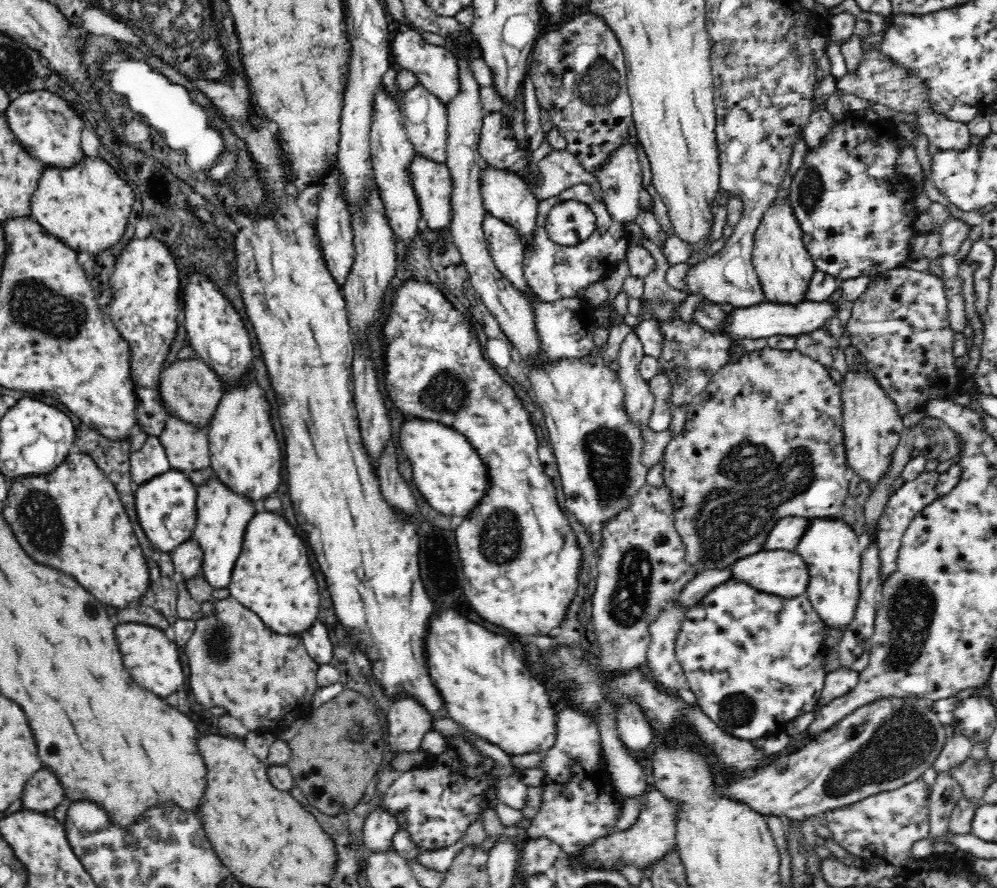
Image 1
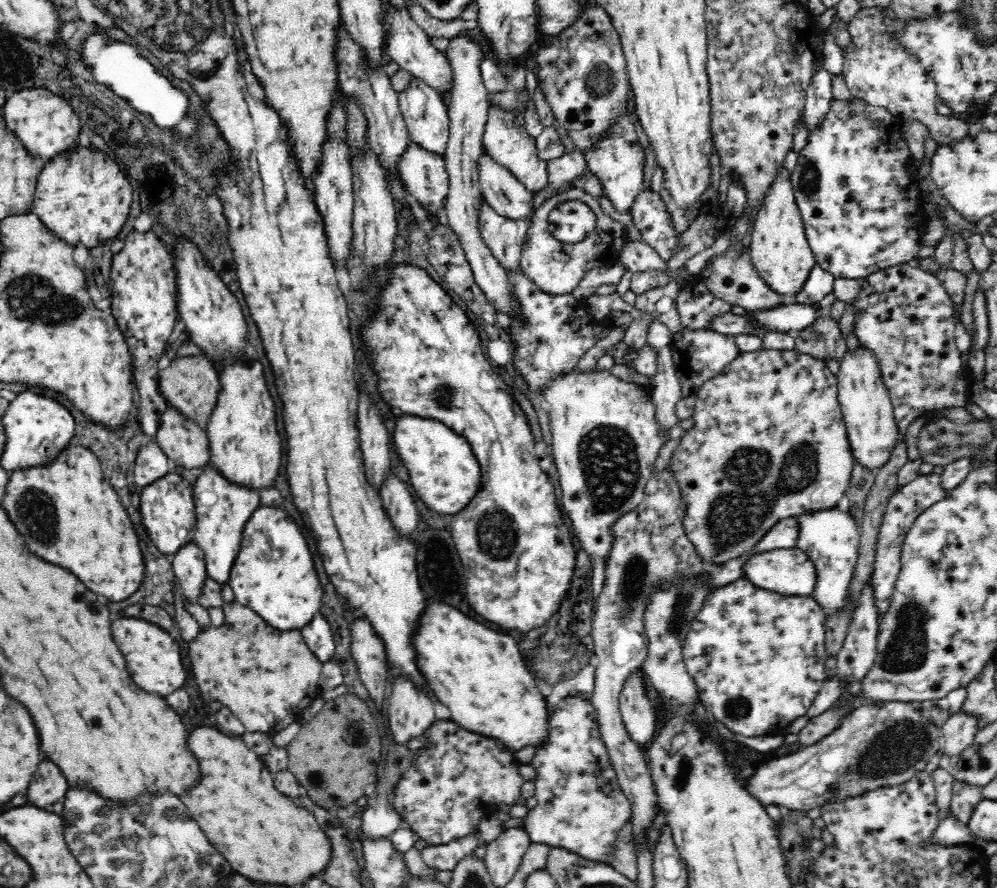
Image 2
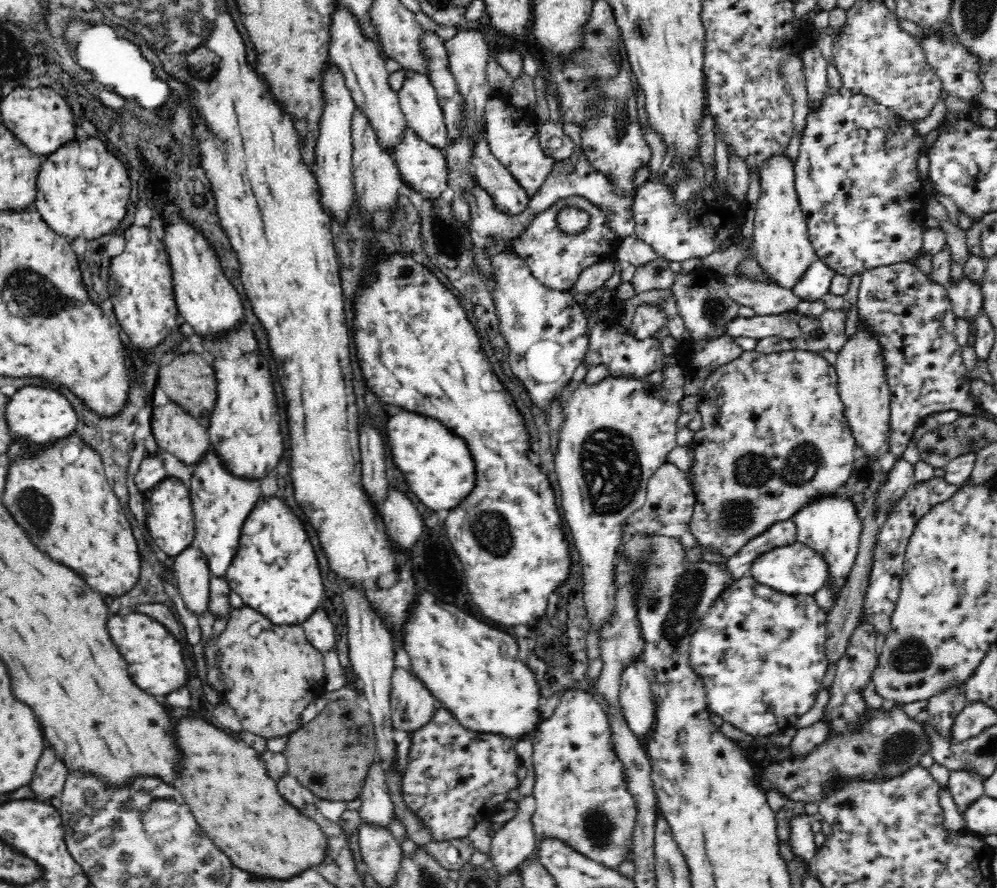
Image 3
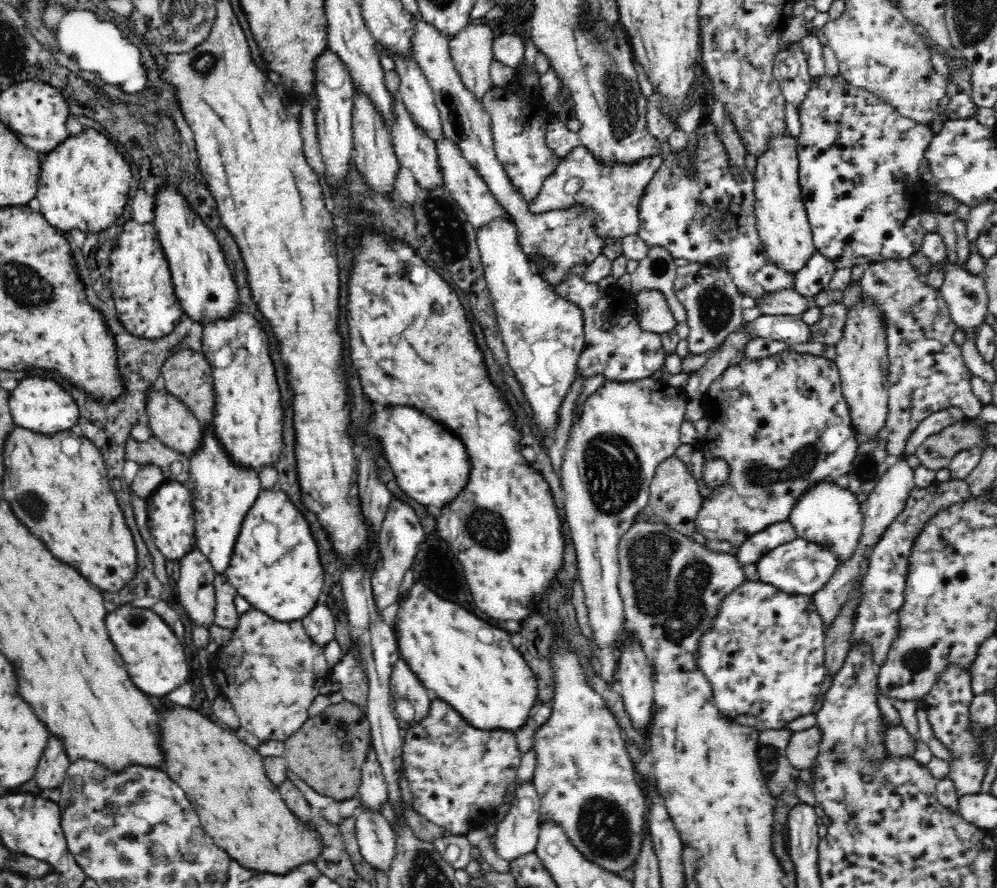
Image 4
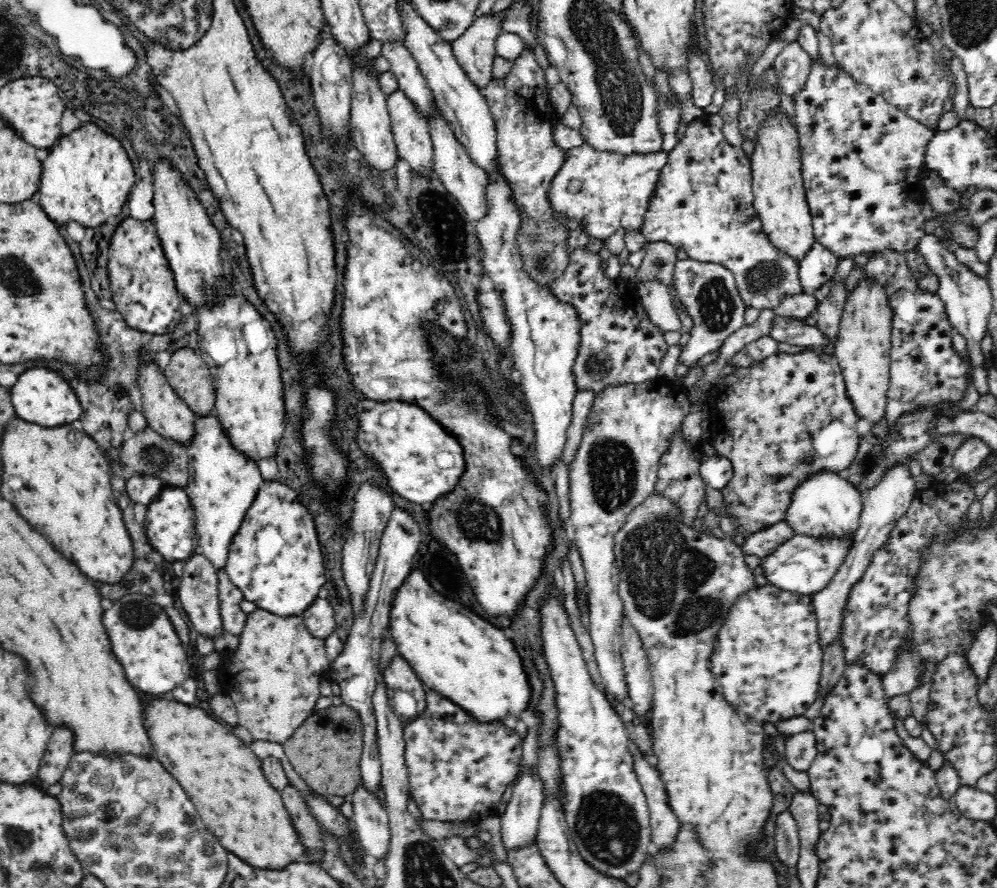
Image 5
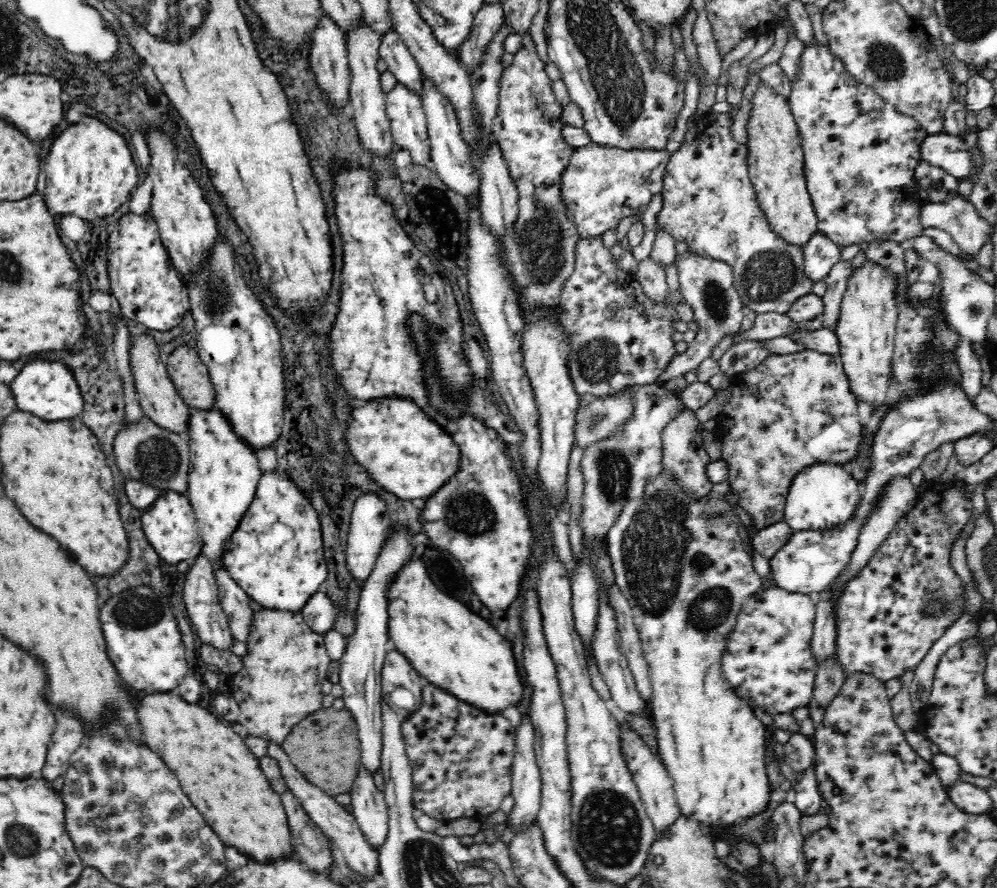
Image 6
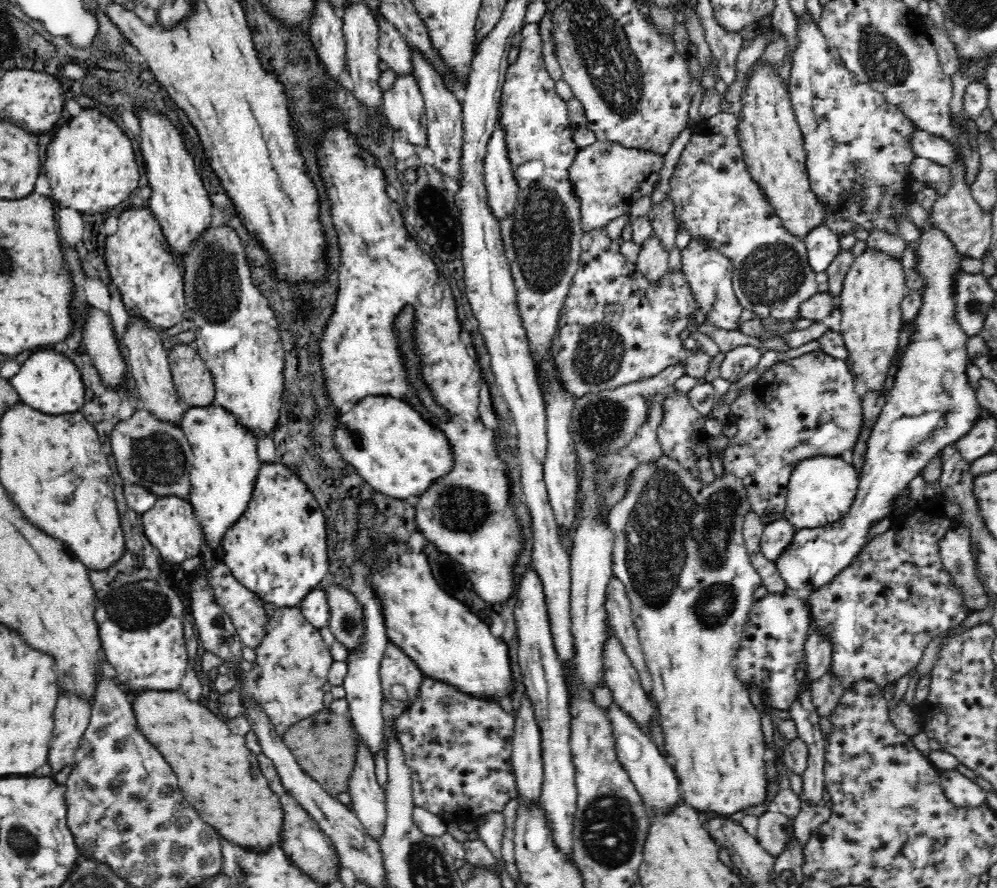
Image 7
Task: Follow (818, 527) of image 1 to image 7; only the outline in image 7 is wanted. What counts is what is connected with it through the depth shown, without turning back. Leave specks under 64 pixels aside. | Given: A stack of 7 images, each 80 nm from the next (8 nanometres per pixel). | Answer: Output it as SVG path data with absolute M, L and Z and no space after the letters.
M820 453L800 459L789 478L786 508L783 516L792 522L796 530L800 530L821 527L843 517L843 514L853 503L860 475L856 467L848 464L840 455Z

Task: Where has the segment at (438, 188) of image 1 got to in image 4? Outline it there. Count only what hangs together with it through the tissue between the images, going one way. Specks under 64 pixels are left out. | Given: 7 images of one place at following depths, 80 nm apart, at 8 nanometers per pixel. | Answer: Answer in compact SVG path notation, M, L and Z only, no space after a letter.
M396 96L394 99L397 119L391 128L391 140L400 166L406 167L418 186L426 191L444 186L436 143L416 127L404 103Z

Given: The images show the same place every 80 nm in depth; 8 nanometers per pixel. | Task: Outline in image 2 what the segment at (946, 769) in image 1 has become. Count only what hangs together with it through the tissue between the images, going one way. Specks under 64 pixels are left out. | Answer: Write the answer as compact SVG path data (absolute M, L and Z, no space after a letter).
M958 713L944 722L942 727L942 746L940 755L956 758L964 754L966 748L974 743L977 734L977 719L969 714Z

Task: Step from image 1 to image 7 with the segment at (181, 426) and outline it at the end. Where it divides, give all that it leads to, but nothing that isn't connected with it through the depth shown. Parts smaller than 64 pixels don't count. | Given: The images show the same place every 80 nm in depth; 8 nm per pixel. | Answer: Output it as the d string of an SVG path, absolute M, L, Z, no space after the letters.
M138 311L129 315L122 343L126 346L124 348L127 352L128 363L130 363L130 374L138 388L141 407L154 413L158 419L172 421L179 425L185 408L179 404L170 362L168 362L169 352L164 348L160 333L150 327L150 323L148 323L148 319L144 318L144 315L140 315Z

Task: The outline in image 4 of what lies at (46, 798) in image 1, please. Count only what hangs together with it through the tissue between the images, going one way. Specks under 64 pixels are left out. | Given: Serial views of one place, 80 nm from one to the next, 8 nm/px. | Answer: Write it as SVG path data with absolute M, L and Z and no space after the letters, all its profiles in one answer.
M50 738L48 746L44 750L44 758L40 760L40 766L36 768L36 783L44 792L51 789L60 789L61 782L65 778L65 772L70 761L64 752L64 746L58 738Z

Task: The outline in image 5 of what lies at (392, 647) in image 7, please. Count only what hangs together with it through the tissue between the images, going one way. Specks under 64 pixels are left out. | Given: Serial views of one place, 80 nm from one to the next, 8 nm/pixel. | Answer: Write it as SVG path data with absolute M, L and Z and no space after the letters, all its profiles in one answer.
M400 654L395 656L391 665L385 670L384 678L390 695L397 691L404 691L415 698L418 706L415 717L424 712L427 688L420 681L420 677L412 670L411 664L408 664Z

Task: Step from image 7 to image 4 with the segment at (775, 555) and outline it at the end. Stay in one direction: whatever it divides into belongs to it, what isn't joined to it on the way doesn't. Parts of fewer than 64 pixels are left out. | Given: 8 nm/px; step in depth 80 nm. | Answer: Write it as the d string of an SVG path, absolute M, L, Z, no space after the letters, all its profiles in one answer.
M789 520L777 522L747 538L742 546L736 548L736 558L744 566L756 564L764 554L768 554L777 546L792 542L796 537L796 529Z

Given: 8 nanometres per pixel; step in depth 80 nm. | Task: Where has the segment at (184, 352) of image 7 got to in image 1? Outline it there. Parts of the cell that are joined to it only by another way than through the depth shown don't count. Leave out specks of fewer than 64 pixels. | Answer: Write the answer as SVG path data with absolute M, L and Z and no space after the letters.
M178 359L161 370L159 391L169 416L174 415L184 422L208 426L220 404L224 389L220 377L207 363L199 359Z

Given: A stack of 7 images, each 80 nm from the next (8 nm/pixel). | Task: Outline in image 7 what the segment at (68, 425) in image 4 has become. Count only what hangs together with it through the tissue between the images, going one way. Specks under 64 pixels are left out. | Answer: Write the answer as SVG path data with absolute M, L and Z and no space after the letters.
M38 348L28 360L20 364L21 369L12 376L12 386L16 386L20 400L48 414L64 414L81 410L84 402L84 380L78 365L72 358L52 348Z

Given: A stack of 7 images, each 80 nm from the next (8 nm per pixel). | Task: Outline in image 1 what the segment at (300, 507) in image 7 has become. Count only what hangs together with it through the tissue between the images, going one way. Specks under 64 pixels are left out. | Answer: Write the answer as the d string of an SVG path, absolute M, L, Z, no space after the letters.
M258 512L248 524L244 550L237 560L229 594L256 613L274 633L300 636L318 620L320 592L310 568L308 548L282 516L274 512Z

